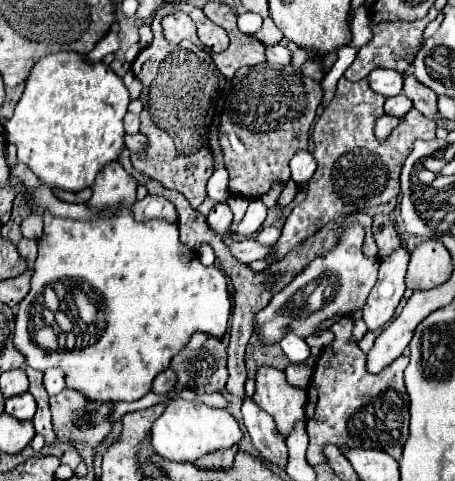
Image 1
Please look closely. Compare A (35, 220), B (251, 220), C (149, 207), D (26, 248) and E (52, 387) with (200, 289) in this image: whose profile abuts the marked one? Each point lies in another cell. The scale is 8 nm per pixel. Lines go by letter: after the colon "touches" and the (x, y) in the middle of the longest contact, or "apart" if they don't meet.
A: touches (43, 229)
B: apart
C: touches (150, 219)
D: touches (36, 255)
E: touches (61, 370)

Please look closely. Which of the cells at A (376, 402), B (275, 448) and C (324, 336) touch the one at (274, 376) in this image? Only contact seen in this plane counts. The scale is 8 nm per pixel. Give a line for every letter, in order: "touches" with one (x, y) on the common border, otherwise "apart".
A: touches (305, 405)
B: touches (270, 415)
C: apart

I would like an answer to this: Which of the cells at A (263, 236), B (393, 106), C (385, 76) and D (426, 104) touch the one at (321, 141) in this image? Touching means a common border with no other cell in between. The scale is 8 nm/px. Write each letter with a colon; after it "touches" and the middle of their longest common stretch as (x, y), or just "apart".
A: touches (278, 238)
B: touches (383, 107)
C: touches (374, 90)
D: touches (424, 115)

